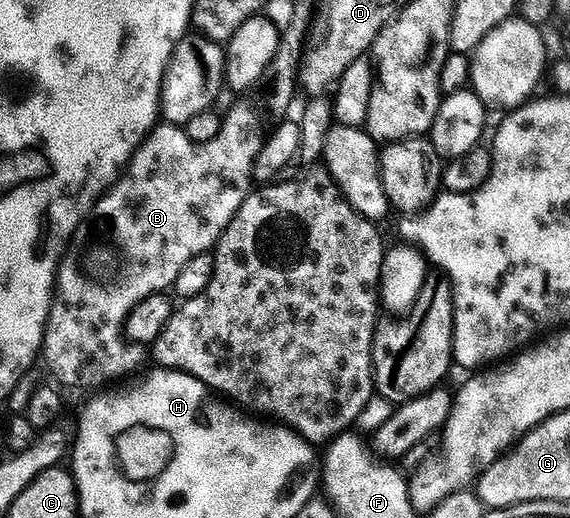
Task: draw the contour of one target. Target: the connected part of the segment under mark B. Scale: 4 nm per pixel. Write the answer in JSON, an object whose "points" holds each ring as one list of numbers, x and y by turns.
{"points":[[236,105,224,117,224,126,218,135,218,139,214,139,205,145,195,145,187,135,183,128,178,125,170,125,167,123,157,124,156,128,144,138,144,142,140,144,140,148,132,154,132,160,128,162,123,170,122,176,117,180,116,184,92,206,91,213,80,223,79,229,72,234,70,244,58,266,56,275,56,287,54,290,54,300,52,310,48,316,48,324,44,331,44,347,42,350,43,360,48,360,48,365,52,368,52,373,61,381,61,386,69,385,72,389,96,389,108,387,111,381,116,381,119,377,128,377,140,364,144,361,145,350,141,346,133,345,122,340,122,330,124,323,129,315,134,311,134,307,138,307,138,303,142,303,147,297,155,297,163,294,165,291,171,290,175,286,178,275,182,275,182,267,186,267,186,263,190,263,190,259,194,259,203,253,212,253,216,244,220,242,221,235,226,231,226,227,234,219,234,215,242,207,242,203,247,199,250,192,248,181,252,177,252,169,256,166,256,157,260,153,262,137,255,133,254,128,258,125,257,119,253,113,244,105]]}

